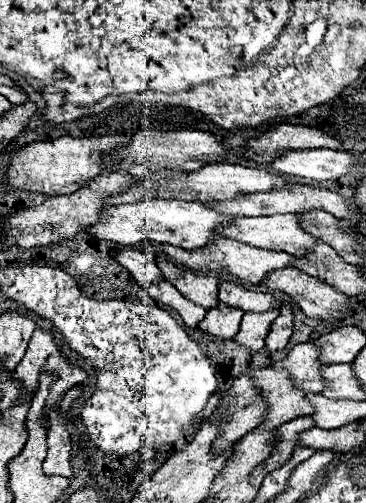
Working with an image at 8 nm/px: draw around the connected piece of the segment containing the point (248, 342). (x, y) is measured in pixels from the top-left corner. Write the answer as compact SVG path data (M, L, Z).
M279 302L269 312L261 312L261 314L247 312L243 316L241 328L233 340L249 350L261 350L265 346L265 336L269 334L271 322L277 318L277 314L279 314Z

